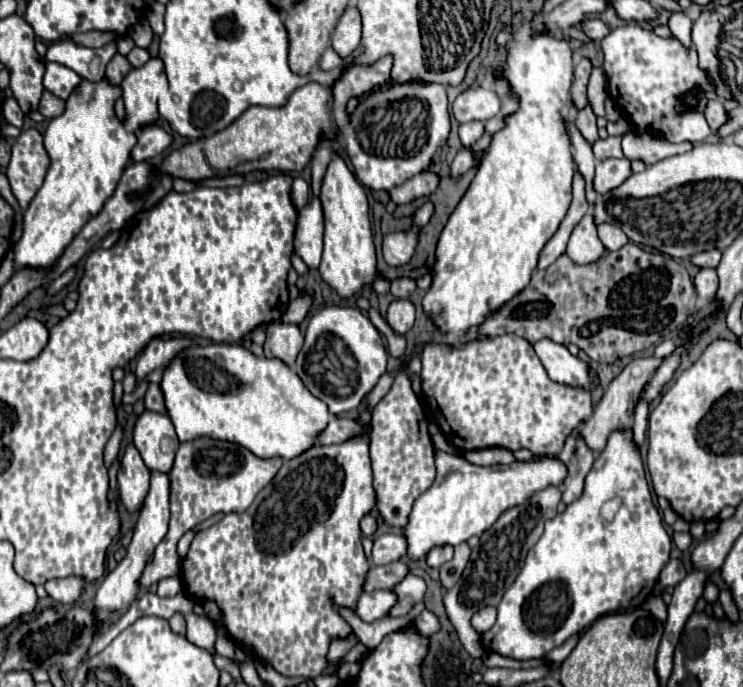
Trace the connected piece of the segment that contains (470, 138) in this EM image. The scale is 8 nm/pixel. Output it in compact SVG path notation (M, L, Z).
M469 121L469 123L463 123L459 127L459 137L461 137L461 143L465 147L473 145L481 135L483 135L483 123L481 121Z

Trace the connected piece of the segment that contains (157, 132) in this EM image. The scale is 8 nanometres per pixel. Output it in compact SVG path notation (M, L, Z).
M147 127L147 129L139 131L137 137L139 137L139 141L131 151L131 157L135 161L145 161L145 159L157 157L173 143L173 137L161 127Z

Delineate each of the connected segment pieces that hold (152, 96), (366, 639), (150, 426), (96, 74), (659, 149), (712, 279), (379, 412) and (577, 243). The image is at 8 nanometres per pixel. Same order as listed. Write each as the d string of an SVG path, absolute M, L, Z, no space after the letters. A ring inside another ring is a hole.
M151 57L145 65L135 67L121 81L123 101L127 109L127 129L137 131L141 125L155 123L157 99L163 89L167 89L167 75L163 61L159 57Z
M419 602L414 605L411 611L401 618L391 619L391 617L383 617L383 619L377 619L375 623L363 623L357 615L353 615L353 611L349 607L341 607L341 605L335 605L335 611L351 625L351 629L357 633L359 641L367 647L367 649L373 649L381 643L381 639L399 629L401 625L405 625L408 620L416 617L416 614L420 614L425 609L423 602Z
M143 411L135 425L133 443L149 469L171 471L171 463L179 449L179 439L169 415Z
M61 39L47 47L45 61L61 63L89 81L99 81L105 77L105 65L111 59L111 55L115 55L115 51L115 43L105 45L101 49L89 49L77 45L71 39Z
M627 133L623 135L621 141L623 155L627 159L643 159L647 165L657 163L665 157L677 155L677 153L685 153L691 151L693 145L691 143L681 143L681 145L671 145L671 143L663 143L663 139L651 139L651 135L639 135L639 133Z
M699 269L699 273L695 275L693 283L695 283L697 295L699 295L701 299L713 299L713 295L715 295L715 291L717 291L717 287L719 287L715 269Z
M399 373L393 381L391 391L381 399L381 403L375 407L373 411L373 421L371 431L371 463L373 463L373 489L375 489L375 509L379 511L381 519L389 525L389 527L397 527L397 529L405 529L405 525L409 523L409 515L413 509L413 503L419 495L423 495L423 491L427 491L427 487L431 487L431 483L435 481L435 448L428 431L428 419L423 415L423 409L419 405L419 399L415 395L415 391L411 389L411 383L407 379L405 373Z
M587 213L573 229L571 237L569 237L569 245L567 245L567 255L583 265L583 263L593 263L595 259L599 259L599 255L603 255L605 247L597 235L597 229L593 229L593 219L591 213Z

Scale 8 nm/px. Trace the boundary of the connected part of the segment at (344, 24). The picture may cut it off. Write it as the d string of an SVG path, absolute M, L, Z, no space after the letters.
M349 5L331 35L331 45L341 57L347 57L353 49L359 47L359 41L361 41L361 15L357 7Z

